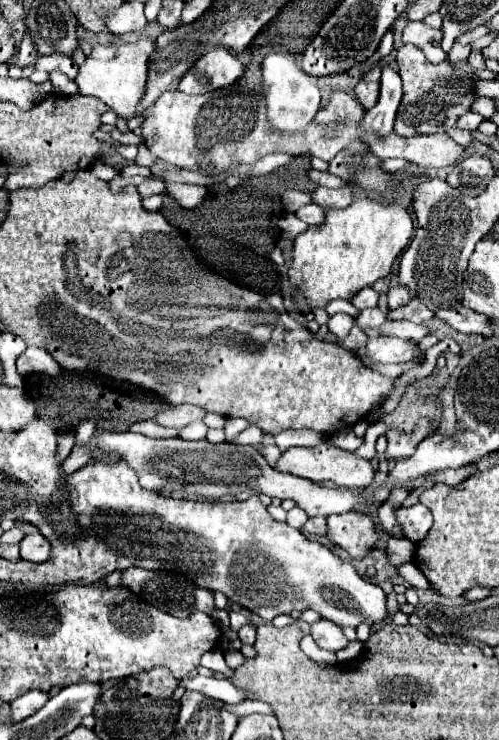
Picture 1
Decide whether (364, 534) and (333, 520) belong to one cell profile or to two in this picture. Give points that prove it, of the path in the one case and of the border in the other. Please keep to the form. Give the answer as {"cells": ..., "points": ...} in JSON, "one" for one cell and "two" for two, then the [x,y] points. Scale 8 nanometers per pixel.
{"cells":"one","points":[[355,521]]}

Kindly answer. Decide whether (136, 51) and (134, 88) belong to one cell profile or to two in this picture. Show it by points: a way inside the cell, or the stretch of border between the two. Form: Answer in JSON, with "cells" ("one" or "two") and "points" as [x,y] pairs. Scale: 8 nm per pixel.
{"cells":"one","points":[[133,70]]}

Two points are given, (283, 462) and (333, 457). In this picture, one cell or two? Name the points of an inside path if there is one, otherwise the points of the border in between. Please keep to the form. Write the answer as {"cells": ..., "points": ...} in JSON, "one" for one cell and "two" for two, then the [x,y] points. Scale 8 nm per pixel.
{"cells":"one","points":[[311,462]]}

